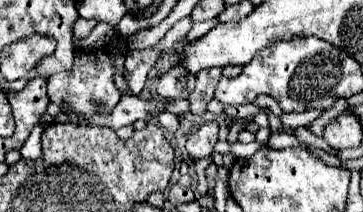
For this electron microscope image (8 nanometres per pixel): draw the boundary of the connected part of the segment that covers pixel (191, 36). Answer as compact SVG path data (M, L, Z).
M214 18L214 20L206 20L206 22L198 22L198 24L194 24L192 26L192 30L188 32L188 36L186 36L186 40L184 40L184 44L192 44L192 42L196 42L198 38L202 38L202 36L206 36L212 28L216 28L218 26L218 18Z

